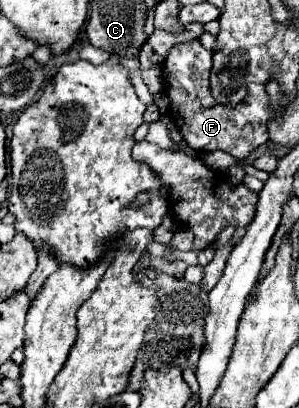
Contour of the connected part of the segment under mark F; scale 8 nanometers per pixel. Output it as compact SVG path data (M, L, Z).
M199 39L177 43L175 49L169 51L163 73L167 95L171 99L169 113L173 115L175 125L179 127L181 135L195 151L225 151L233 155L237 161L247 159L259 145L267 143L267 121L271 117L269 97L265 93L265 85L249 85L249 95L237 105L227 107L215 103L209 91L209 71L213 67L211 51L207 51Z

